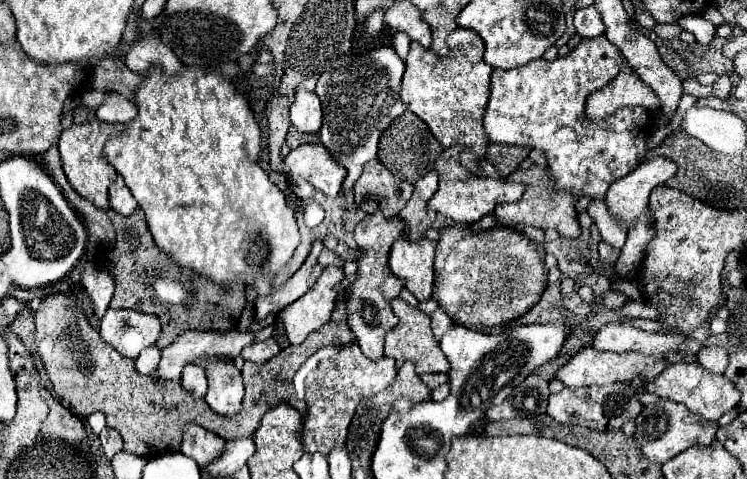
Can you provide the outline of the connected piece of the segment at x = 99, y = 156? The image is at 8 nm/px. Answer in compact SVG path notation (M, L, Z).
M94 120L64 129L62 135L60 135L60 141L58 141L64 173L70 181L70 185L84 199L94 203L98 209L108 207L108 187L114 183L114 179L118 175L116 169L106 161L104 145L112 137L112 133L118 133L122 129L124 129L124 125L120 125L120 123L102 123L102 121Z

